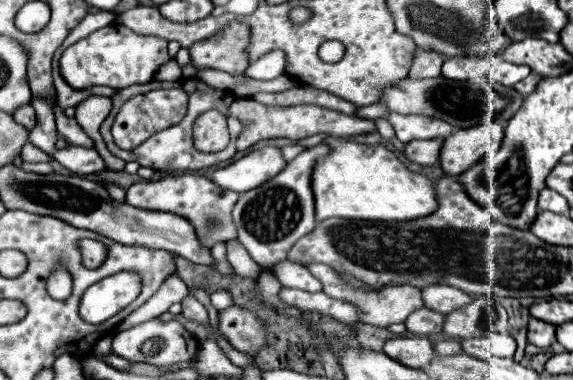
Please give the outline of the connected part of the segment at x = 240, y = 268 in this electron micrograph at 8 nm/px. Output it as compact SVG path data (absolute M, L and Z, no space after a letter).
M230 241L226 245L228 249L228 261L232 263L234 271L242 277L252 277L252 279L258 279L260 273L262 273L262 267L256 267L256 261L250 259L248 251L238 243L238 241Z

